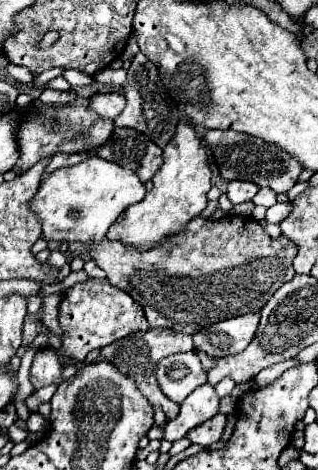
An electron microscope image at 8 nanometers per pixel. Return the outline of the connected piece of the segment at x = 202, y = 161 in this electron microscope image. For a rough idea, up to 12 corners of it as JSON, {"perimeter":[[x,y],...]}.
{"perimeter":[[179,122],[153,188],[107,232],[159,246],[207,208],[207,148]]}

